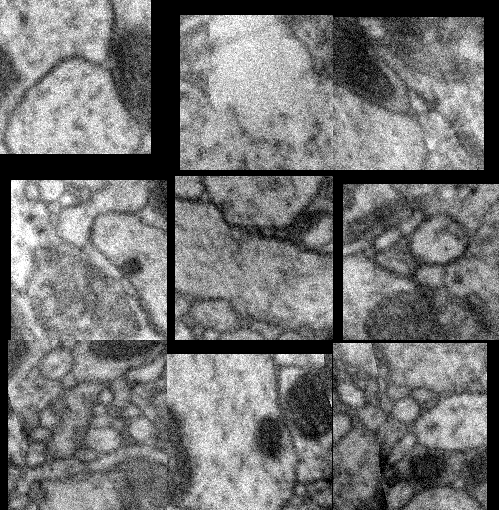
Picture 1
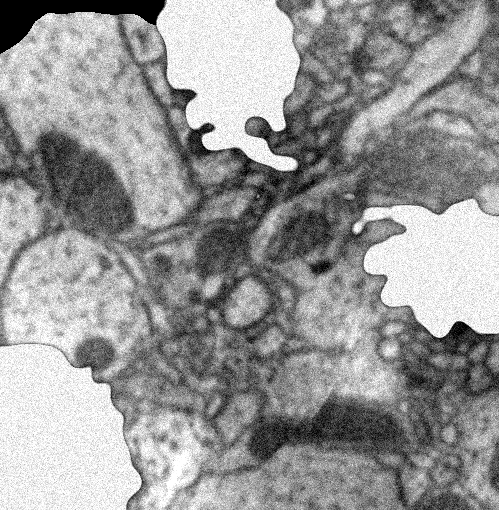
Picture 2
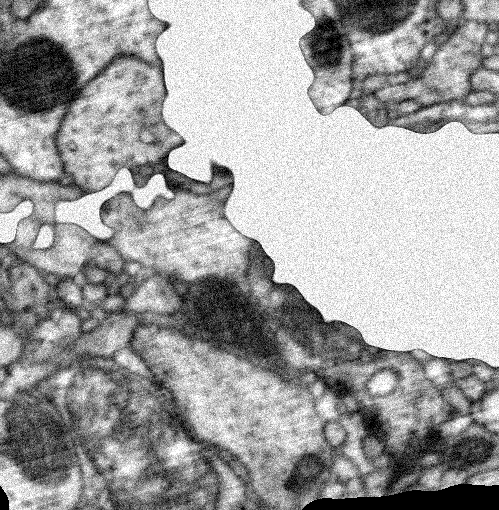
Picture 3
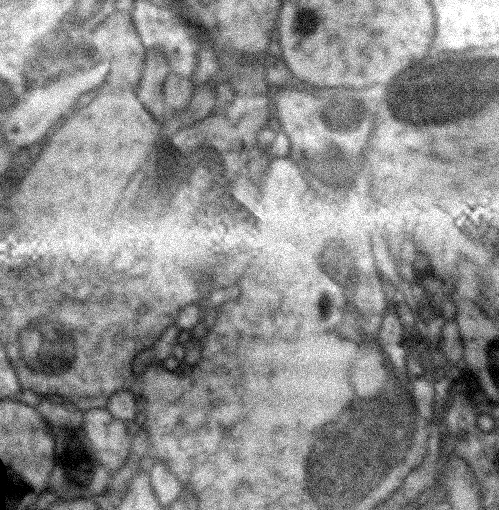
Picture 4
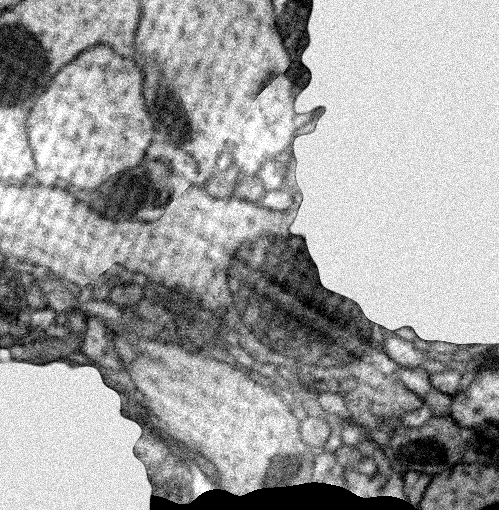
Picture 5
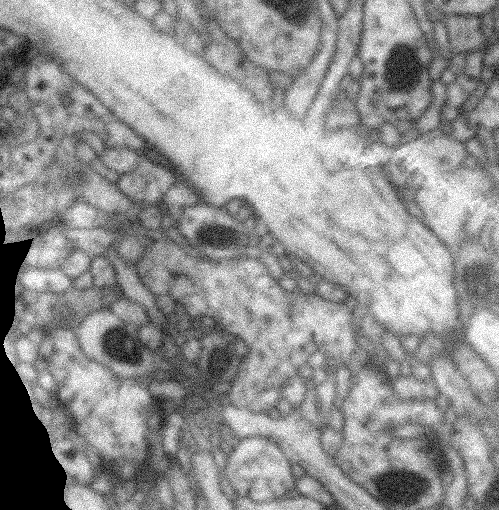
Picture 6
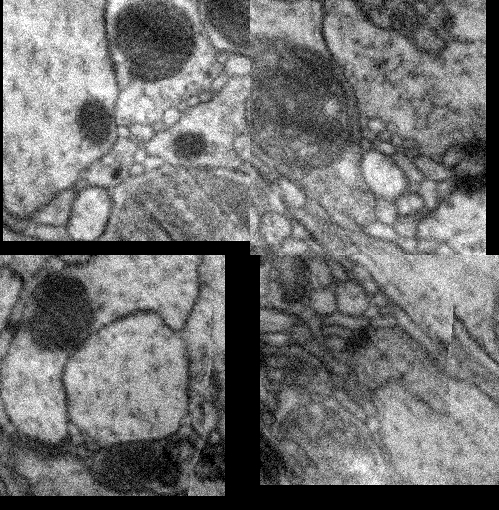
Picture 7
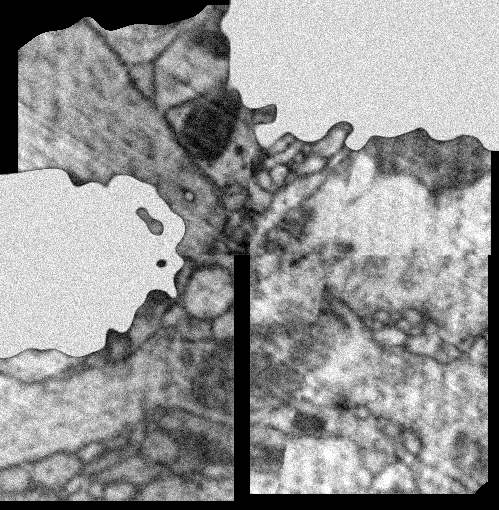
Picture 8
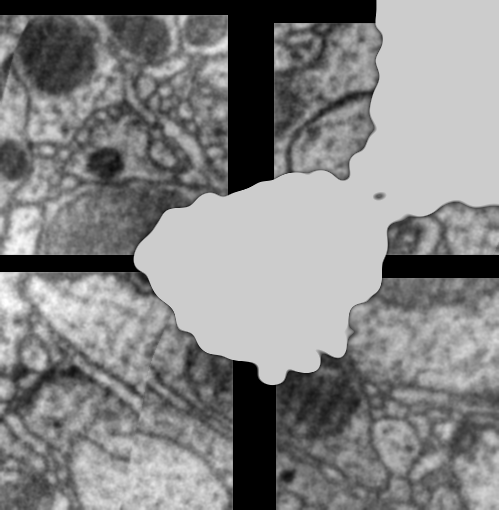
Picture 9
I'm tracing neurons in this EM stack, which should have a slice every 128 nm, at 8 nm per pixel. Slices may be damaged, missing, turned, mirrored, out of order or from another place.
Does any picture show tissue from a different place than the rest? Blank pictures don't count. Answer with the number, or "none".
6

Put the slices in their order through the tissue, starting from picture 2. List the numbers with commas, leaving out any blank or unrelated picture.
2, 4, 8, 1, 3, 5, 7, 9

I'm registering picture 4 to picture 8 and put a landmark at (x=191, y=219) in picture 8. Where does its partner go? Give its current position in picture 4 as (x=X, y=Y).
(x=388, y=188)

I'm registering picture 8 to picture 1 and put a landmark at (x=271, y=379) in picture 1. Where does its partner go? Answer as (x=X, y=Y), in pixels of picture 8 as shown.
(x=162, y=120)

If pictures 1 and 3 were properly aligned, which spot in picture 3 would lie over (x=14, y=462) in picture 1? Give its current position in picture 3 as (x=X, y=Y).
(x=390, y=71)

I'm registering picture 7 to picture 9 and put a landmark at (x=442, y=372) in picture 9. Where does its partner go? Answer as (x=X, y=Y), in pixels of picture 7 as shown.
(x=442, y=112)

